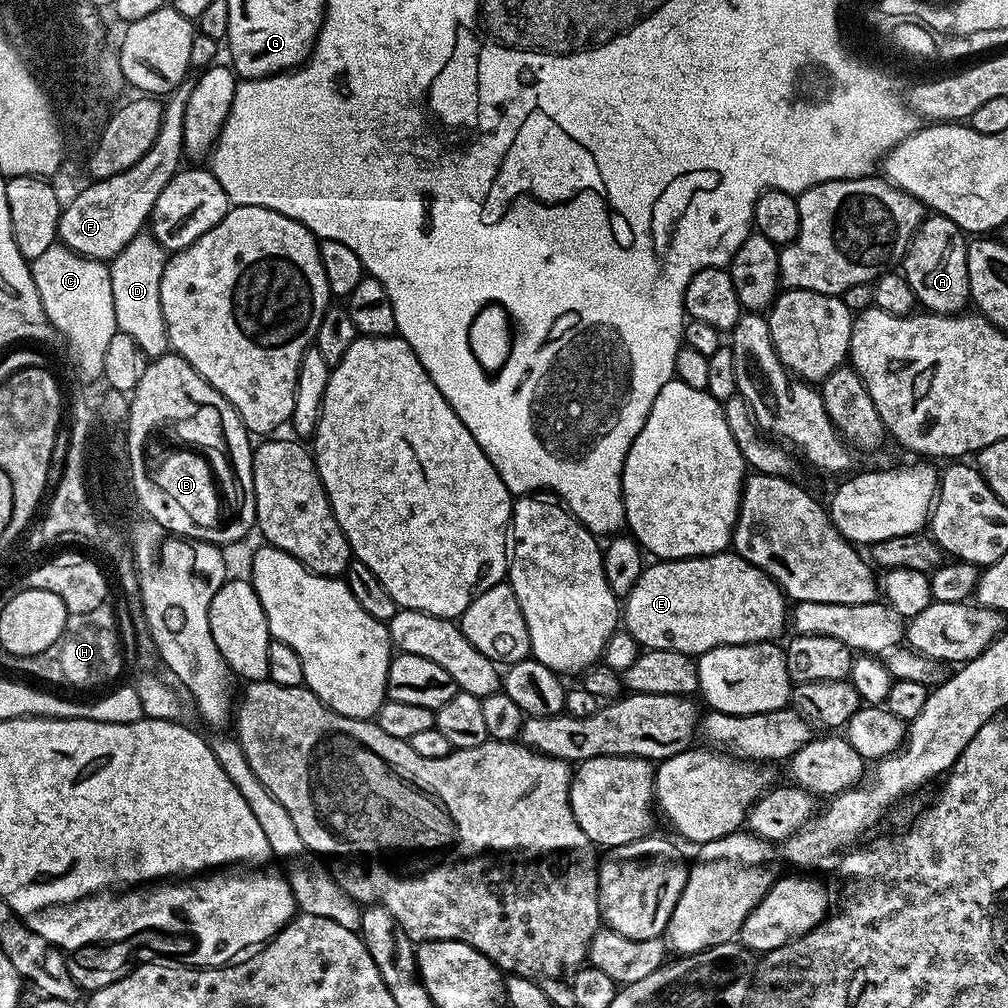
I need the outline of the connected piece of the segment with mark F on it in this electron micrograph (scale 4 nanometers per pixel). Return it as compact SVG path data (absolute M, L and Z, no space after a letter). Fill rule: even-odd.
M182 81L170 94L170 98L163 101L164 113L162 114L162 126L158 138L154 138L154 146L142 154L142 158L130 170L122 174L114 174L114 178L105 180L92 180L89 188L84 188L72 201L63 205L60 214L59 243L74 251L79 256L85 256L88 260L101 260L111 262L127 244L142 232L149 223L154 202L158 202L158 194L162 194L162 186L174 178L174 174L180 171L184 154L184 119L186 118L186 102L190 102L190 90L193 81Z

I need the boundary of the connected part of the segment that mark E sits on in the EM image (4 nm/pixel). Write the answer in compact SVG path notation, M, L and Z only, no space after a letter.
M735 550L713 556L695 556L689 560L656 560L645 567L634 582L634 590L622 604L622 624L645 649L674 650L693 658L718 646L762 644L775 641L786 632L786 597L765 572L758 570Z

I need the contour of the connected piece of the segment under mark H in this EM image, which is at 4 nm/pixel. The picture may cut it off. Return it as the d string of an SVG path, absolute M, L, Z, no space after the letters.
M107 602L98 606L96 610L87 611L86 614L69 615L68 625L58 642L33 656L15 657L14 664L40 680L49 680L52 684L69 684L72 688L96 688L99 684L114 679L124 668L124 652L120 649L120 628L116 625L116 612L111 606L112 604Z

